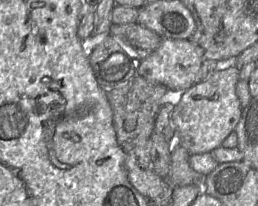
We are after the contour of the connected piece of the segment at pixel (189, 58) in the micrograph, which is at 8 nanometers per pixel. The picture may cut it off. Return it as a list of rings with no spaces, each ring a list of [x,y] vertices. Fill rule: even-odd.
[[[162,39],[158,48],[138,61],[137,76],[182,93],[196,83],[204,49],[188,39]]]

